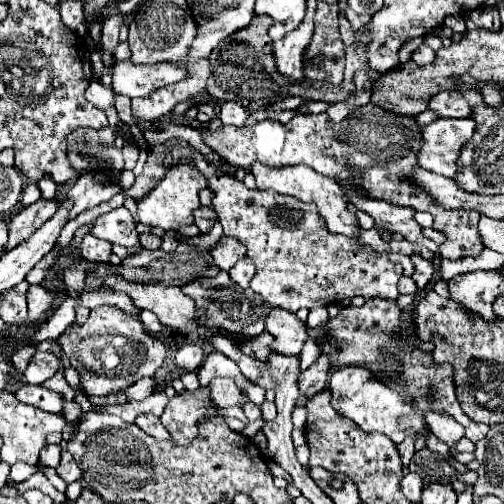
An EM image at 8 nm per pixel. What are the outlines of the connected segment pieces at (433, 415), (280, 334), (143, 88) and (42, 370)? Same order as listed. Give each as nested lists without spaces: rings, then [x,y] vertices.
[[[430,410],[430,414],[424,412],[424,418],[430,430],[448,446],[454,446],[464,436],[464,428],[442,410]]]
[[[272,308],[268,312],[266,330],[274,336],[272,350],[286,356],[298,356],[304,342],[308,340],[308,326],[294,314],[280,308]]]
[[[126,60],[116,62],[112,68],[112,90],[128,98],[140,98],[158,86],[180,82],[182,78],[186,78],[186,70],[182,70],[182,66],[138,66]]]
[[[36,350],[36,354],[30,358],[30,364],[26,368],[24,380],[28,384],[42,384],[48,378],[52,378],[58,368],[60,368],[60,360],[52,352]]]

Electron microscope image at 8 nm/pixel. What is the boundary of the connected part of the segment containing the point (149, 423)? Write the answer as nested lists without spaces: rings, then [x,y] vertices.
[[[144,414],[144,416],[138,416],[136,418],[136,424],[150,436],[154,436],[156,440],[170,440],[170,434],[164,430],[160,418],[152,416],[152,414]]]

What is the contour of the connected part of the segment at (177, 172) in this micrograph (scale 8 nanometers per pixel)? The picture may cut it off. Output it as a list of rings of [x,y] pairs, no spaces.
[[[182,162],[182,164],[174,164],[170,166],[168,174],[158,182],[158,186],[148,194],[144,196],[140,202],[138,202],[138,216],[140,216],[140,222],[144,224],[150,224],[150,226],[160,226],[160,228],[180,228],[180,226],[190,226],[194,224],[194,210],[200,206],[200,200],[198,200],[198,192],[202,188],[206,188],[208,182],[206,178],[202,176],[202,172],[192,164],[192,162]]]

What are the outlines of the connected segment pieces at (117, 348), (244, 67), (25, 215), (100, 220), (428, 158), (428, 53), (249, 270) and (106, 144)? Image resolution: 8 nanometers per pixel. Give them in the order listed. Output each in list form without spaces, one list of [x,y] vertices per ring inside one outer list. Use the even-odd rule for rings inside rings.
[[[110,306],[92,308],[88,320],[82,326],[70,326],[58,342],[70,358],[72,368],[82,376],[82,390],[90,396],[104,396],[130,386],[136,380],[154,376],[166,358],[166,346],[162,340],[148,334],[136,316]]]
[[[256,16],[248,28],[234,32],[234,36],[226,38],[218,50],[212,50],[210,54],[210,78],[208,78],[208,94],[214,96],[220,102],[238,102],[250,112],[262,110],[272,102],[284,100],[290,96],[300,96],[304,100],[322,100],[328,104],[336,104],[342,100],[348,100],[350,96],[356,94],[356,84],[354,84],[354,74],[356,70],[362,68],[360,60],[354,58],[352,46],[346,46],[346,68],[344,68],[344,80],[338,86],[332,86],[332,82],[310,82],[310,80],[288,80],[284,74],[278,72],[276,68],[276,58],[272,52],[272,42],[268,36],[268,26],[270,20],[266,16]]]
[[[38,198],[38,202],[34,202],[32,206],[26,206],[18,214],[14,214],[6,248],[10,250],[10,248],[18,246],[22,240],[28,240],[34,234],[34,230],[38,230],[38,226],[42,226],[46,220],[50,220],[54,216],[58,206],[60,206],[60,202],[56,198],[52,198],[52,200]]]
[[[120,206],[112,212],[106,212],[102,216],[98,216],[92,222],[90,234],[94,234],[96,238],[104,238],[122,246],[132,248],[134,252],[140,250],[140,242],[138,242],[138,232],[134,228],[134,220],[132,214],[128,212],[128,208]]]
[[[436,118],[432,124],[422,128],[422,148],[418,150],[418,164],[430,172],[454,178],[456,158],[460,146],[470,140],[474,122]]]
[[[422,44],[422,46],[412,54],[412,58],[414,58],[414,62],[416,62],[418,66],[426,66],[426,64],[430,64],[430,62],[434,60],[434,56],[436,56],[436,52],[434,52],[428,44]]]
[[[240,258],[238,262],[236,262],[236,266],[230,270],[230,276],[232,276],[232,280],[240,286],[240,288],[250,288],[250,280],[254,278],[254,264],[250,262],[250,258]]]
[[[112,110],[112,122],[106,128],[100,128],[100,130],[78,128],[76,132],[70,134],[70,138],[68,138],[68,160],[70,160],[70,166],[78,174],[90,174],[100,184],[118,182],[118,178],[120,178],[120,174],[124,170],[124,158],[122,158],[120,148],[116,146],[116,132],[114,132],[118,122],[120,122],[120,118]]]

